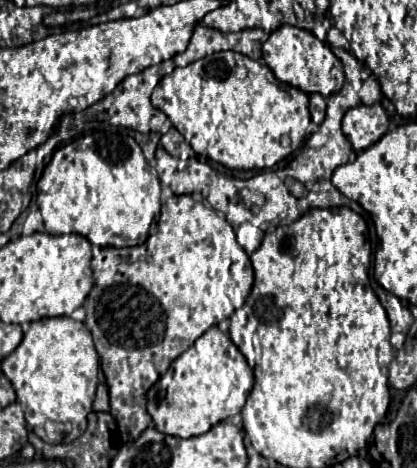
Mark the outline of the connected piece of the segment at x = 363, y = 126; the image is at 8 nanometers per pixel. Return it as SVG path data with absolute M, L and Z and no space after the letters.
M380 103L358 105L346 111L342 119L342 131L352 143L354 151L364 151L388 131L388 115Z

